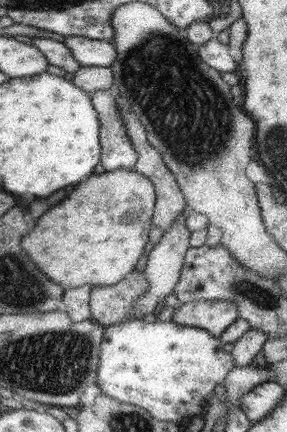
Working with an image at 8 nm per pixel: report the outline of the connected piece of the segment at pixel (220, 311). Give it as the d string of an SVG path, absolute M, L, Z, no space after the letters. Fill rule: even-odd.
M195 300L178 304L171 321L176 325L207 330L212 337L218 338L238 317L238 309L232 302Z

